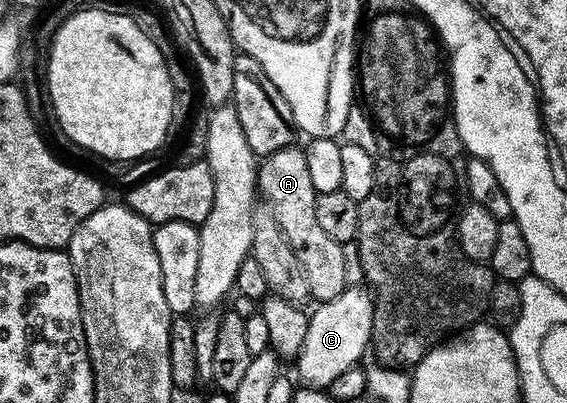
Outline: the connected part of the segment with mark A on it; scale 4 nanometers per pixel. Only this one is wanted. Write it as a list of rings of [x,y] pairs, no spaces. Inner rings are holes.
[[[291,146],[276,150],[276,154],[265,157],[258,166],[257,191],[270,203],[269,215],[280,226],[288,246],[296,250],[304,278],[308,278],[308,290],[315,301],[331,300],[346,291],[346,252],[343,245],[332,242],[332,237],[320,227],[316,219],[318,192],[312,186],[308,171],[308,158],[301,147]]]

